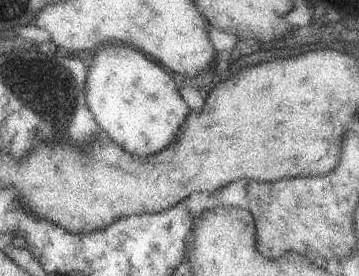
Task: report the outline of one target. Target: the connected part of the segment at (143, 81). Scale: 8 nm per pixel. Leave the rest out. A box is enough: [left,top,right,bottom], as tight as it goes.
[84,43,188,157]

